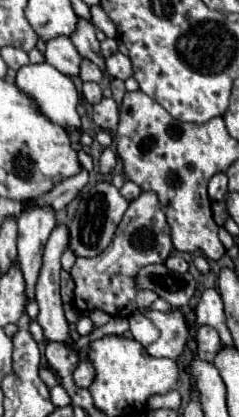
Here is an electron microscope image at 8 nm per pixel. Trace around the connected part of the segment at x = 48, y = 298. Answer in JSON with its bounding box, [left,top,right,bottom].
[35,225,71,343]

